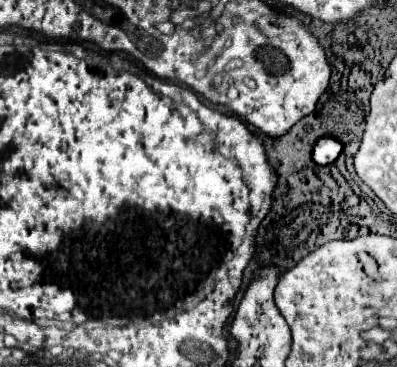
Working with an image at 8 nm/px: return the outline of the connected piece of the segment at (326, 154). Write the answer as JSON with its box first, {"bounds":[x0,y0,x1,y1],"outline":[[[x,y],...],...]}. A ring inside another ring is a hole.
{"bounds":[312,137,342,165],"outline":[[[320,137],[318,143],[314,145],[314,151],[312,151],[312,159],[318,163],[318,165],[330,165],[338,159],[338,155],[342,153],[342,143],[334,137]]]}

